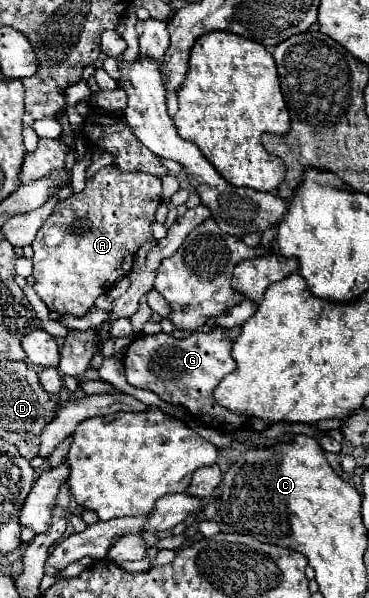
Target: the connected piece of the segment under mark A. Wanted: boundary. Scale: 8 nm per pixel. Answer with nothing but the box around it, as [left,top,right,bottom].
[31,165,159,317]

